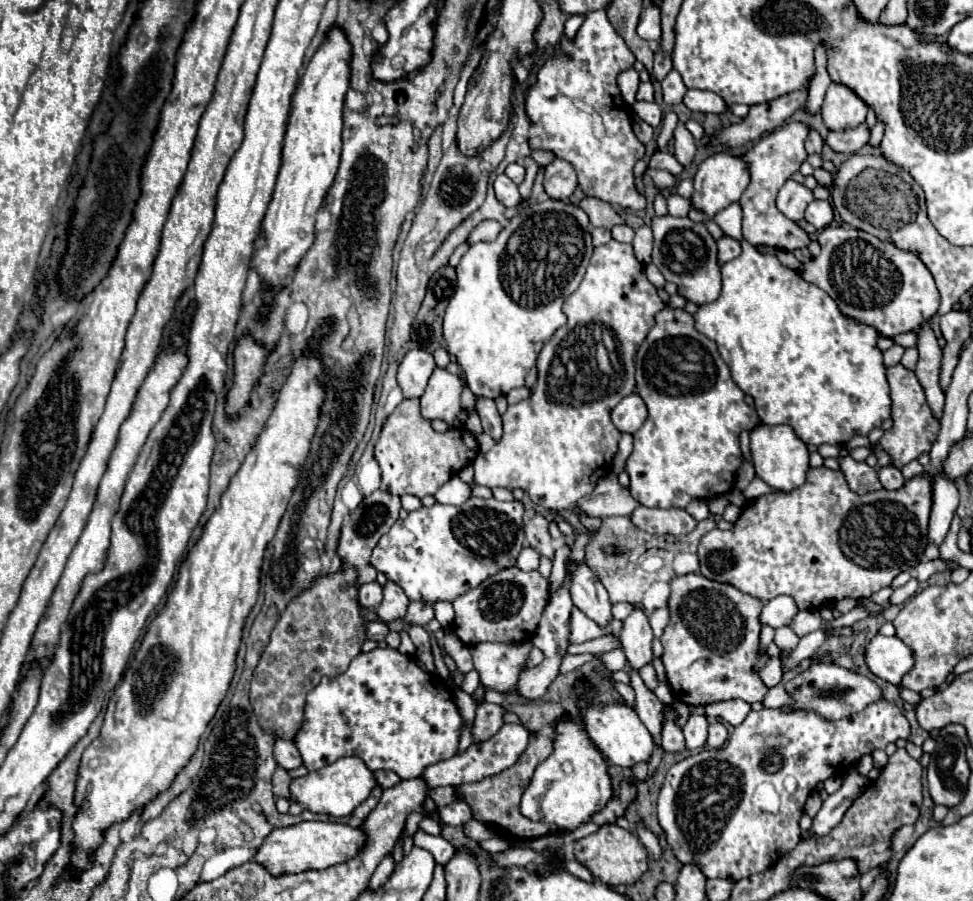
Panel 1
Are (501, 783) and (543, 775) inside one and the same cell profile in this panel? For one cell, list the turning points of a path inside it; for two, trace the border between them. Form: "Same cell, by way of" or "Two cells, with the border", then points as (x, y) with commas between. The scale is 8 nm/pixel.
Two cells, with the border (555, 829), (555, 825), (534, 822), (522, 816), (519, 809), (522, 794), (528, 787), (536, 766), (552, 753), (552, 742), (554, 742), (553, 727)

